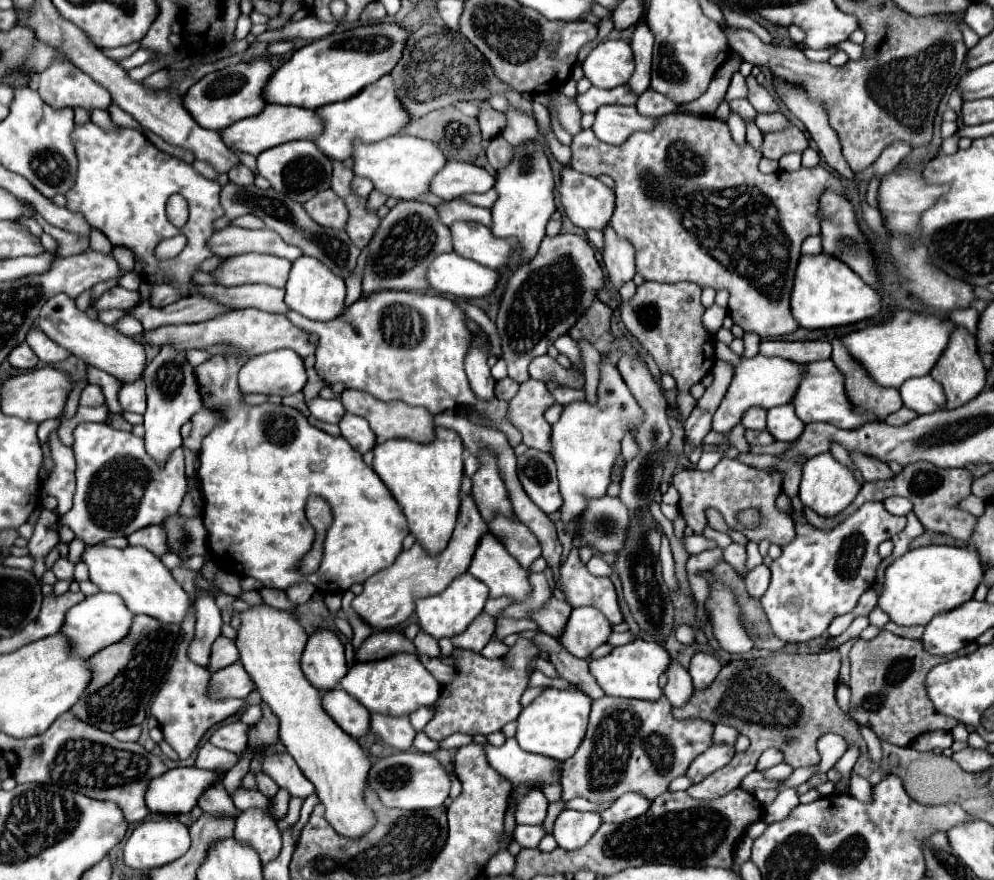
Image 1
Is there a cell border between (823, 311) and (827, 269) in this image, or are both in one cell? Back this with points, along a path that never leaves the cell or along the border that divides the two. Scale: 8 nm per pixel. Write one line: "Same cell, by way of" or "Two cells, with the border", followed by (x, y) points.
Same cell, by way of (825, 290)

